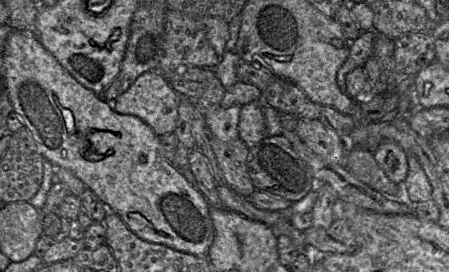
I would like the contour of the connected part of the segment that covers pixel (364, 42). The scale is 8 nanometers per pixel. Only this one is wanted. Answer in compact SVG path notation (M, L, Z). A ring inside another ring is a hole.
M372 30L361 34L350 45L350 53L346 61L337 72L336 81L343 93L347 93L346 75L357 67L364 67L368 58L373 55L373 44L376 32Z

